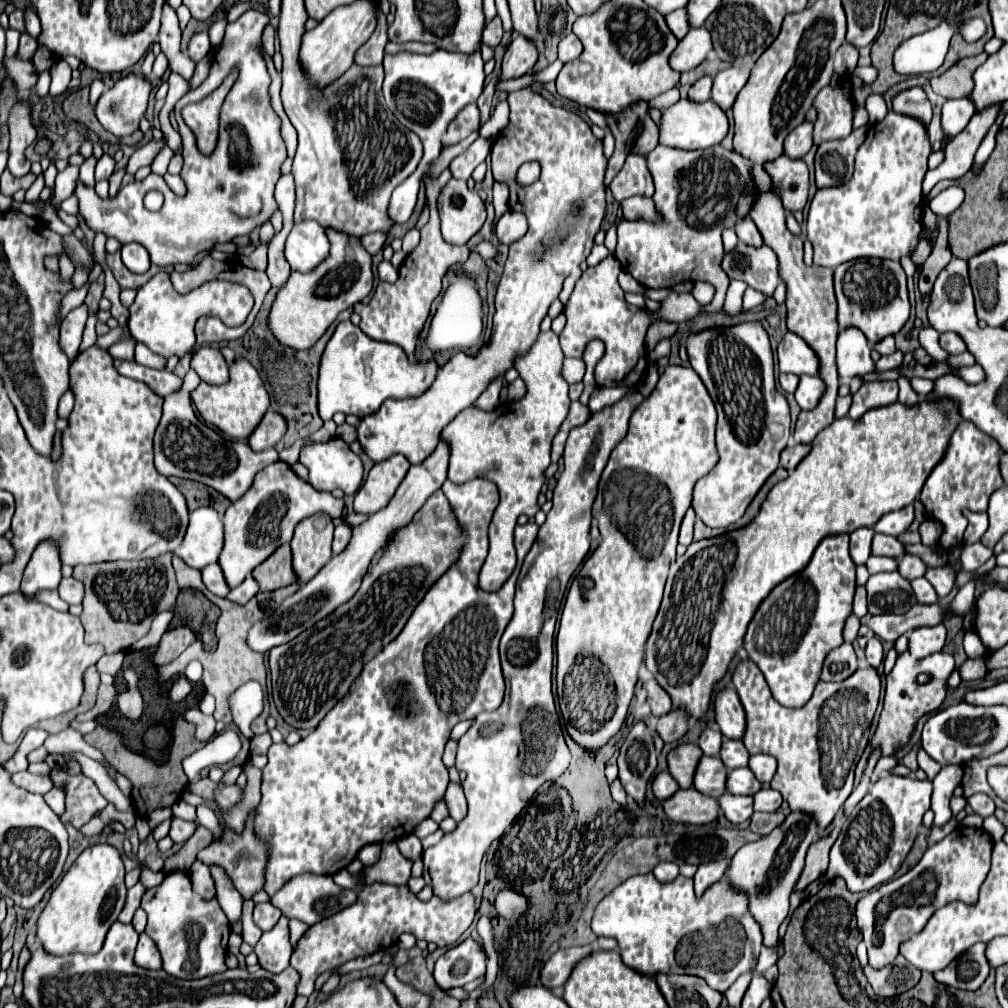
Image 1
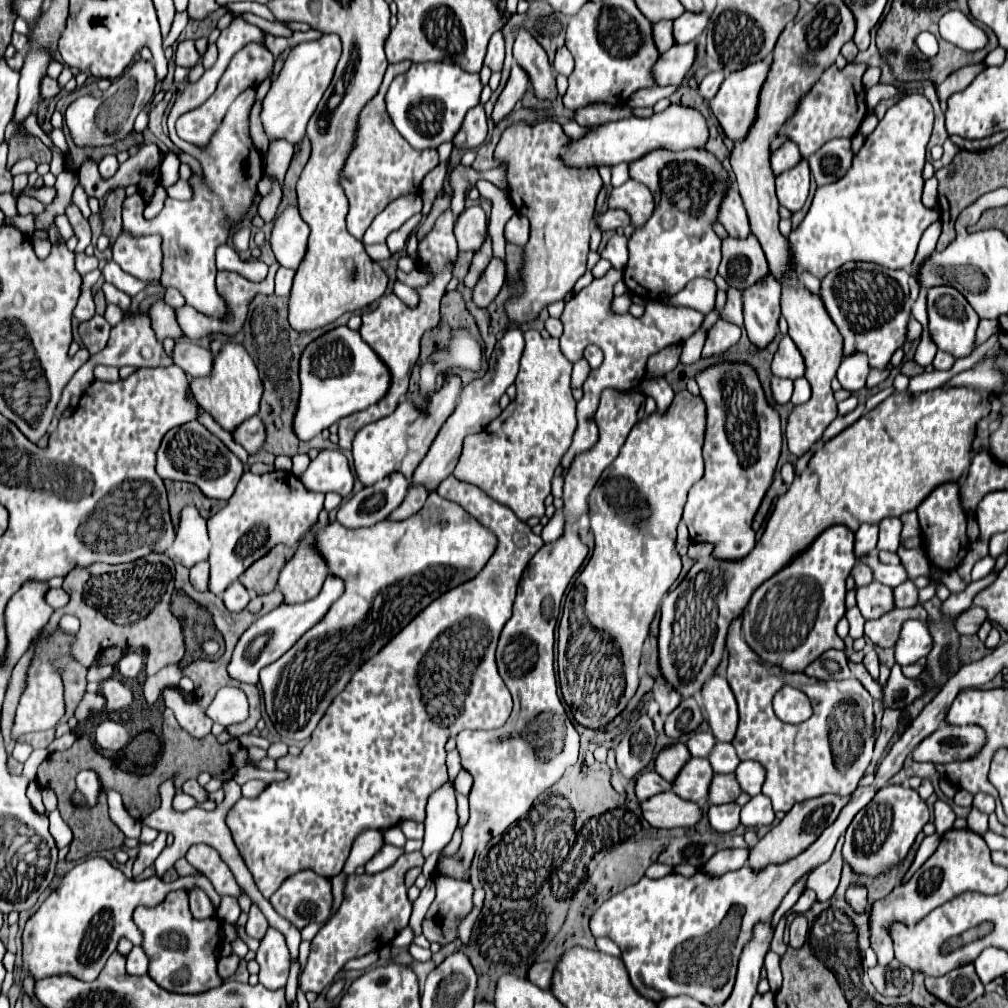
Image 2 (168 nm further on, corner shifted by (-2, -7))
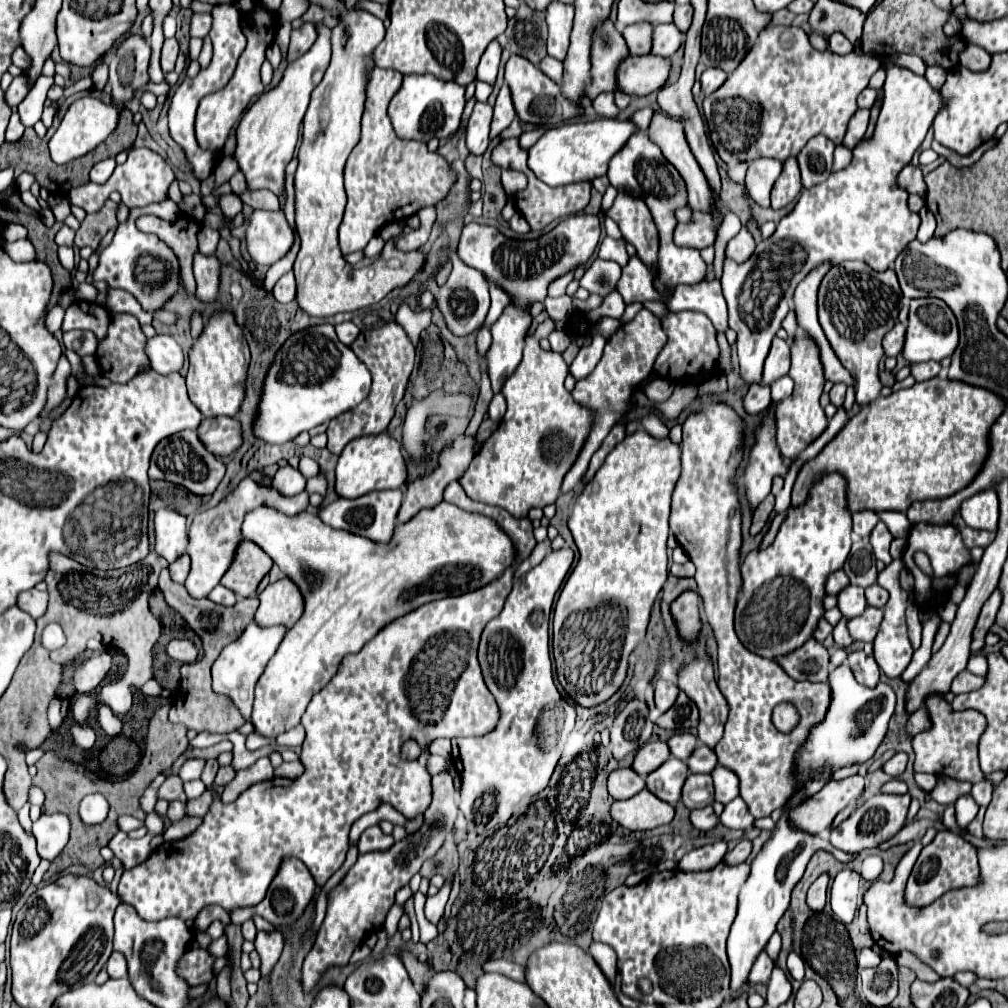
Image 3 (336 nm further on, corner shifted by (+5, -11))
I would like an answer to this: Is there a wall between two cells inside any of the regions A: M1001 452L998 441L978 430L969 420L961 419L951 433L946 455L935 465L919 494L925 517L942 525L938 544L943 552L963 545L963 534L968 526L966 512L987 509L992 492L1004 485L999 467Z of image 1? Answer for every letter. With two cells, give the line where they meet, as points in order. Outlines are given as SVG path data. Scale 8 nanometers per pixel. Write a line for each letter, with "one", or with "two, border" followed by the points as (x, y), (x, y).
A: one

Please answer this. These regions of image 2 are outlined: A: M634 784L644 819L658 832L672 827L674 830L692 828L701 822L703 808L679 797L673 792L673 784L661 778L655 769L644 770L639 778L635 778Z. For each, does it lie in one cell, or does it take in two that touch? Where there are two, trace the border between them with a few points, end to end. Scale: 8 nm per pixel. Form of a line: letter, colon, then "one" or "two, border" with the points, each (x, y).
A: two, border (672, 790), (654, 794), (650, 798), (641, 801)

